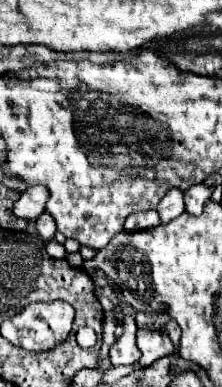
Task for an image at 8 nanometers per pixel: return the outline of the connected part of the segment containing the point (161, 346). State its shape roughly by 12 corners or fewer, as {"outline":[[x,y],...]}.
{"outline":[[138,328],[142,366],[174,352],[164,330]]}

